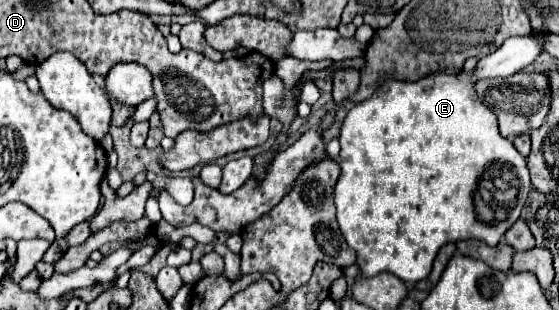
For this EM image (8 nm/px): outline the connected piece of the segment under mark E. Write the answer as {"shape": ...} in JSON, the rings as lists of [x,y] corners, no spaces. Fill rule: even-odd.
{"shape":[[[532,34],[520,36],[520,38],[508,38],[496,52],[478,60],[478,66],[470,72],[468,70],[460,70],[452,74],[438,72],[438,74],[428,74],[424,78],[418,78],[414,82],[384,78],[368,100],[350,108],[340,130],[342,174],[334,188],[334,204],[338,208],[336,216],[338,216],[340,230],[348,246],[354,248],[358,254],[358,266],[362,270],[362,276],[372,278],[380,272],[390,272],[402,282],[424,280],[430,274],[436,252],[446,242],[480,238],[488,246],[492,246],[492,244],[498,244],[504,232],[520,218],[520,212],[526,204],[526,198],[532,186],[526,158],[514,148],[510,140],[500,136],[496,114],[492,114],[478,100],[476,92],[472,92],[472,86],[480,78],[510,76],[520,72],[530,62],[534,62],[534,58],[542,52],[538,44],[540,44],[540,36],[534,38]],[[486,174],[492,174],[492,176],[500,174],[500,188],[496,186],[496,180],[492,180],[492,176],[486,176]]]}

